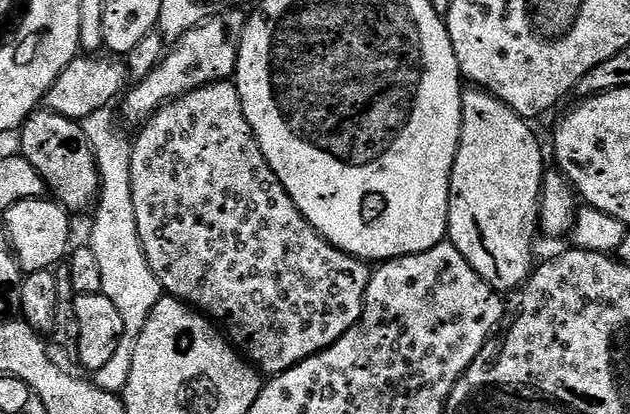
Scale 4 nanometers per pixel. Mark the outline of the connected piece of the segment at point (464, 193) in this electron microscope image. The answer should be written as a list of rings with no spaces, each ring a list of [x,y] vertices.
[[[470,86],[461,92],[461,140],[449,178],[448,242],[463,253],[467,265],[498,293],[512,293],[523,286],[535,270],[533,238],[541,222],[541,185],[547,166],[541,143],[530,124],[499,97],[482,87]]]

